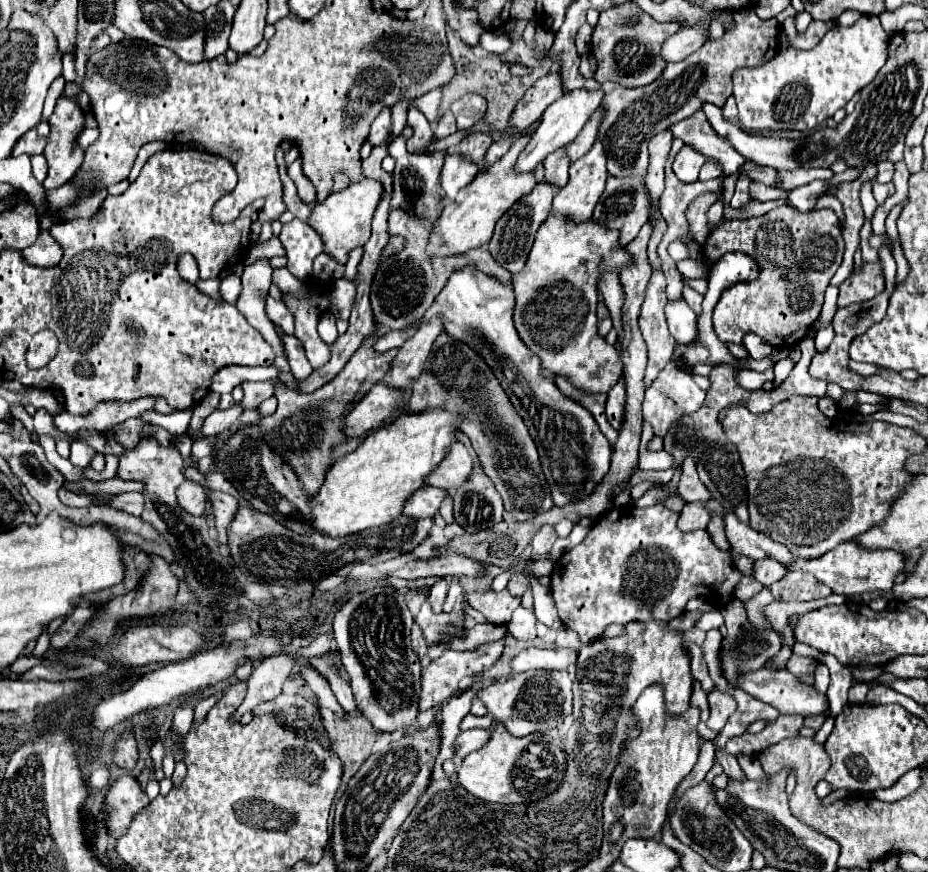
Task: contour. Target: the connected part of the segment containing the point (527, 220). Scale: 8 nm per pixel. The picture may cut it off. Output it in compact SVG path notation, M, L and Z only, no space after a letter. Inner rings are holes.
M540 182L540 184L536 184L536 188L532 190L532 194L520 198L520 200L498 220L498 226L496 226L496 230L494 230L494 236L492 236L492 240L490 240L490 248L488 248L488 250L490 250L492 258L494 258L502 268L506 268L508 272L518 274L518 272L524 268L526 258L528 258L528 254L530 254L530 246L532 246L532 242L534 242L534 234L536 234L538 226L540 226L540 224L548 218L548 214L550 214L550 202L552 202L554 194L556 194L556 190L554 190L550 184Z

